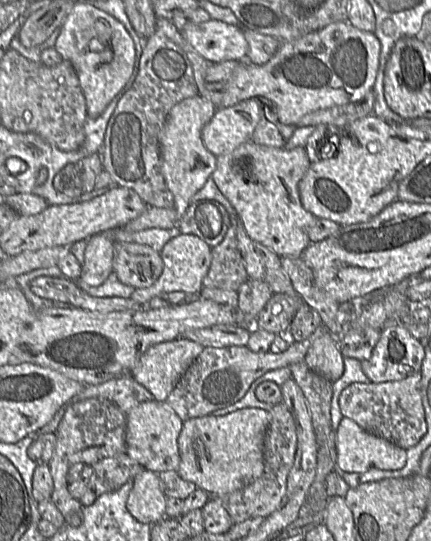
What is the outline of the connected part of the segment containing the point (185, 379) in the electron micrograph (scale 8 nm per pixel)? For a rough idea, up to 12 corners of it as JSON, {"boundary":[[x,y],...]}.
{"boundary":[[323,324],[280,353],[204,347],[165,400],[183,422],[304,361]]}

